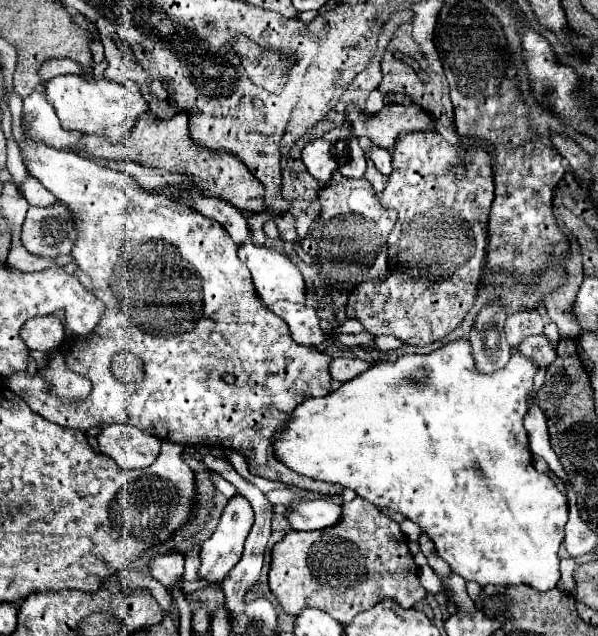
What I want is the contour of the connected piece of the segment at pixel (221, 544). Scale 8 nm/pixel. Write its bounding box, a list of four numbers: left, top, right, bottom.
[199,495,255,581]

